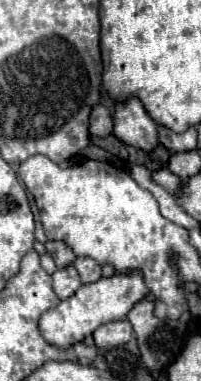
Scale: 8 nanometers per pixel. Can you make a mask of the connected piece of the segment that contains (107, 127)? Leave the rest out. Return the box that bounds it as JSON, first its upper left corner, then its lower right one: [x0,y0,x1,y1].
[89,105,113,137]

